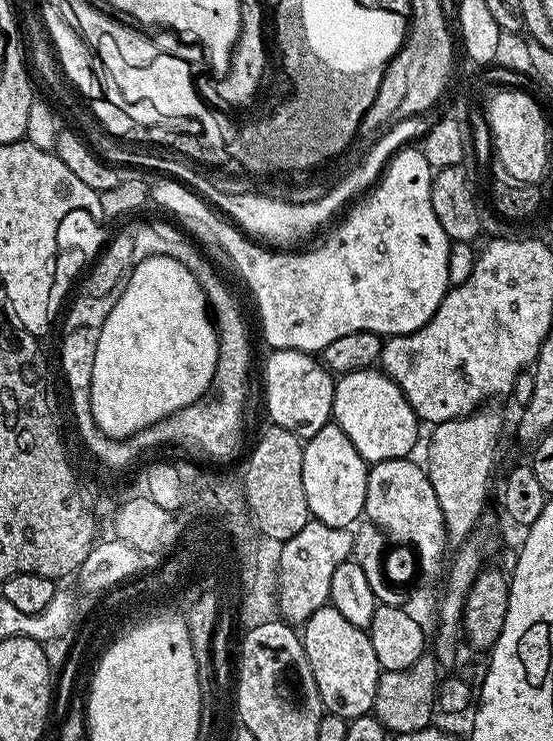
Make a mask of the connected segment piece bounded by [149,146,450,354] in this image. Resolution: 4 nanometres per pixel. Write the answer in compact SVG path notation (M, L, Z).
M419 147L401 148L389 160L384 175L371 191L351 209L353 212L325 238L324 244L309 252L269 250L255 239L246 238L235 223L221 217L198 192L173 177L164 176L156 184L154 182L149 189L149 199L152 204L210 230L256 299L260 328L269 349L293 348L299 352L320 354L330 342L355 332L373 332L382 338L408 336L426 326L434 310L438 310L450 287L450 241L446 230L442 230L442 222L438 222L438 214L434 214L434 202L430 202L433 175L434 170Z

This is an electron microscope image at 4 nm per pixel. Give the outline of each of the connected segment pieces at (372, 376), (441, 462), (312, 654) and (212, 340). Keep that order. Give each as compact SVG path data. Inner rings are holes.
M375 367L351 372L336 380L332 420L354 442L354 450L369 465L387 460L402 460L413 455L412 447L420 436L422 422L414 414L406 394L382 370Z
M480 408L468 416L435 425L426 450L424 469L443 512L444 527L450 532L456 530L460 536L477 527L488 496L494 454L504 426L501 414L490 409Z
M325 606L311 612L308 619L303 621L302 639L306 658L310 662L310 670L314 670L314 682L318 682L318 694L322 694L325 709L349 722L358 719L359 716L369 715L373 711L375 691L382 669L367 631L354 626L354 622L349 622L345 616L338 614L336 608Z
M151 256L137 264L132 269L126 290L122 290L122 298L114 302L114 310L110 310L106 322L99 329L90 404L94 420L105 436L113 440L127 440L143 428L181 412L212 384L220 347L210 305L194 274L190 274L190 270L186 270L186 266L173 256Z

